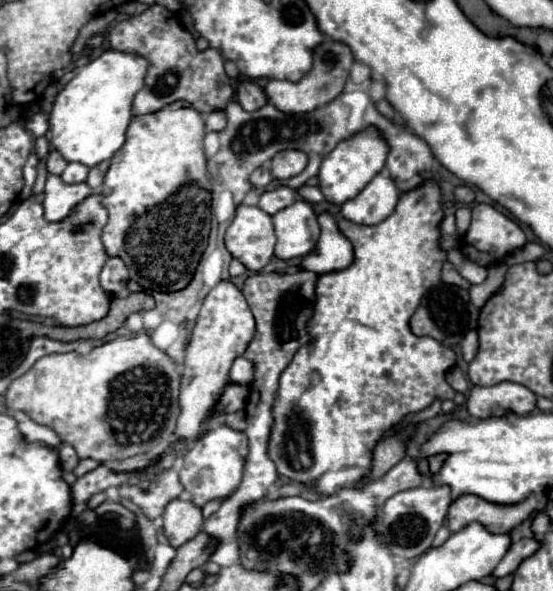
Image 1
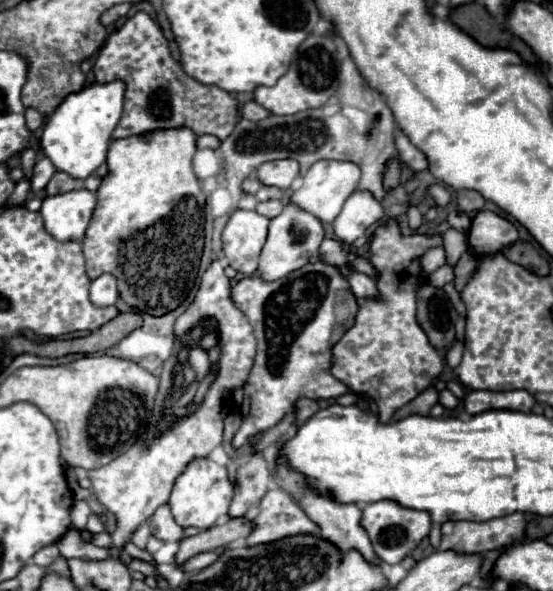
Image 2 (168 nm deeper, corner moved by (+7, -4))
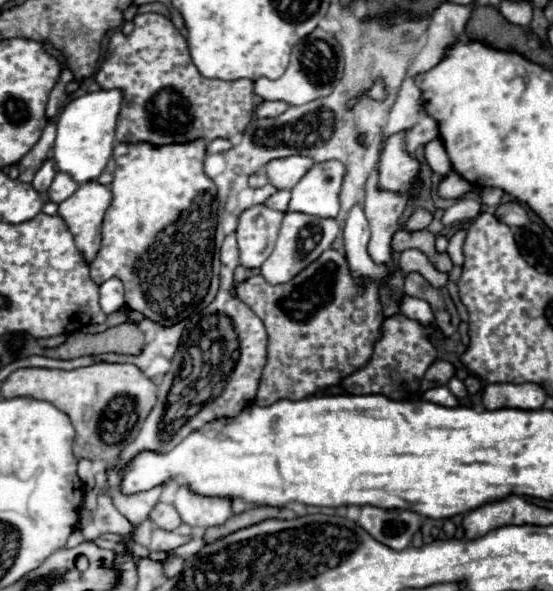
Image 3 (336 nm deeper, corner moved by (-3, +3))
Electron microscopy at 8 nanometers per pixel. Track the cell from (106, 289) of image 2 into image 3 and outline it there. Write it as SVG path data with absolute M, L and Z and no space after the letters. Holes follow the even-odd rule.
M110 278L100 284L100 306L106 314L112 314L124 306L124 286L120 278Z

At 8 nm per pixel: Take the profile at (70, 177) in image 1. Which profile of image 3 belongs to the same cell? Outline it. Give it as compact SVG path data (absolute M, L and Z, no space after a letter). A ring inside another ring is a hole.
M58 172L56 178L54 178L54 182L52 182L52 186L50 186L50 190L48 190L48 196L50 196L52 202L60 204L60 202L66 200L70 194L74 194L74 192L78 190L78 186L80 186L80 184L78 184L70 174Z

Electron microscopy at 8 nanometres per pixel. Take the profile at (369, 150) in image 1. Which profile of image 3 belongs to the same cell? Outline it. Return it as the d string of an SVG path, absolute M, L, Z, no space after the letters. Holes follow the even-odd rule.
M338 160L314 164L292 188L290 212L336 218L340 212L340 190L346 168Z

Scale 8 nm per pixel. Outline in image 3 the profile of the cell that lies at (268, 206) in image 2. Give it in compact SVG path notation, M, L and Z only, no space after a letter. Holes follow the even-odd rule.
M278 190L278 192L276 192L274 196L270 196L264 204L266 204L268 208L286 212L286 210L288 210L288 202L290 202L290 192L288 192L288 190Z

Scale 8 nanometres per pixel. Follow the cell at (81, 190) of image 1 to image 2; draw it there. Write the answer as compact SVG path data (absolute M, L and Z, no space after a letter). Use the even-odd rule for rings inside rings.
M74 189L62 195L46 197L42 201L40 215L44 217L46 231L56 241L82 241L94 207L96 195L92 191Z

